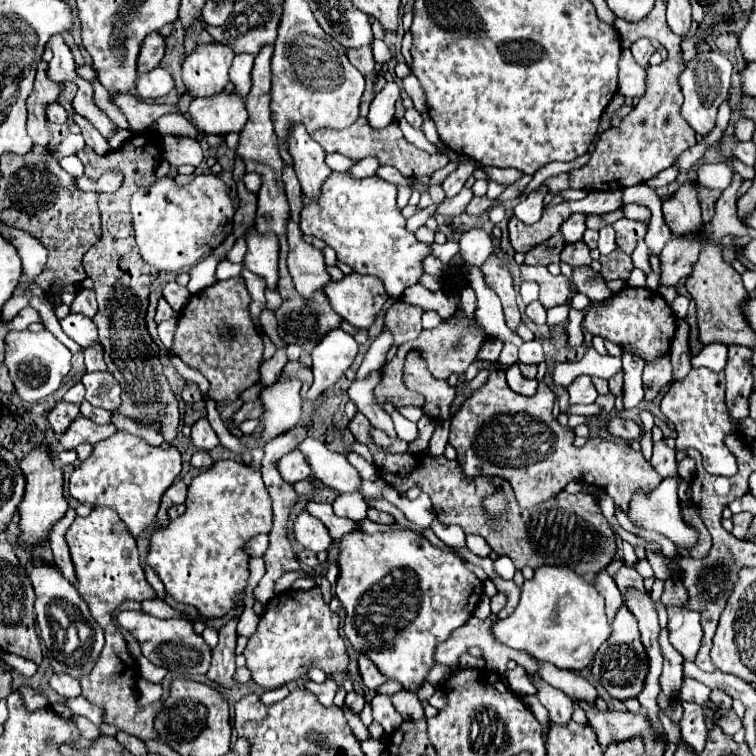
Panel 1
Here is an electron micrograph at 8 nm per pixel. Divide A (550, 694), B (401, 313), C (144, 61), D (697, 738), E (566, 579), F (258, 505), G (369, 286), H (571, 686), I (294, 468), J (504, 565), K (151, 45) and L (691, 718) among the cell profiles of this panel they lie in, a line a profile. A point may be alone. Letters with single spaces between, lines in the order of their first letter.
A
B
C K
D L
E
F
G
H
I
J

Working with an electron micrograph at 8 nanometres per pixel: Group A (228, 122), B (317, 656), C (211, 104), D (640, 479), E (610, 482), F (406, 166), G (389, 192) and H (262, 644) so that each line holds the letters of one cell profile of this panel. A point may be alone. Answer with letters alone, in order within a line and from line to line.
A C
B H
D E
F
G

